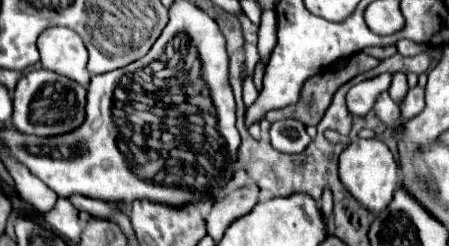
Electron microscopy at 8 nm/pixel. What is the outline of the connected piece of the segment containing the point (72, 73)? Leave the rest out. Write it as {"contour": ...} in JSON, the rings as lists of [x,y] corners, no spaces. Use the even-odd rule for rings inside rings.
{"contour":[[[48,28],[38,38],[42,68],[62,74],[82,86],[90,84],[88,50],[82,38],[68,28]]]}

